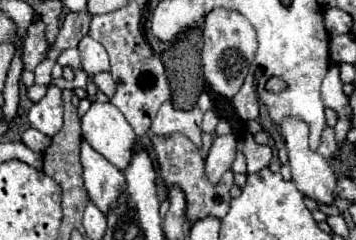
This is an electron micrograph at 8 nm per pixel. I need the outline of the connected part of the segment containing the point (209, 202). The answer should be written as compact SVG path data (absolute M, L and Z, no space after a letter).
M171 134L171 136L165 136L165 138L155 136L151 142L153 142L155 154L157 154L157 162L159 162L161 176L165 180L165 184L167 186L179 184L181 190L185 192L187 220L197 222L197 220L201 220L203 216L209 216L209 214L223 218L227 214L229 202L231 202L229 190L233 186L233 172L227 172L217 186L211 186L209 182L203 180L203 158L199 156L199 152L195 152L195 144L189 142L189 138L185 138L181 134Z

